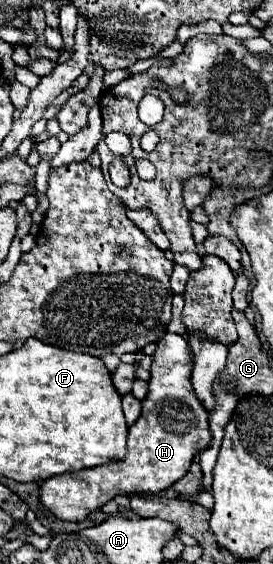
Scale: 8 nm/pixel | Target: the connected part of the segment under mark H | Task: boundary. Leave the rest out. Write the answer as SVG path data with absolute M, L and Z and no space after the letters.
M165 334L157 350L153 354L153 364L151 364L151 378L149 378L149 392L145 400L141 402L143 410L139 420L129 428L129 438L127 438L127 456L119 462L95 466L95 468L85 468L79 472L65 472L59 476L51 476L45 482L41 482L41 502L59 518L67 522L81 522L87 514L93 510L99 510L105 502L115 498L117 494L157 494L173 486L179 478L183 478L191 466L191 458L199 456L205 448L211 446L211 430L209 430L209 420L207 420L207 410L203 410L203 404L195 398L195 392L191 390L191 348L189 344L179 336L179 334Z

